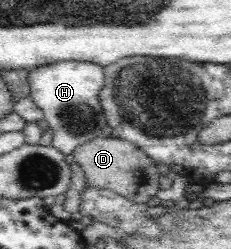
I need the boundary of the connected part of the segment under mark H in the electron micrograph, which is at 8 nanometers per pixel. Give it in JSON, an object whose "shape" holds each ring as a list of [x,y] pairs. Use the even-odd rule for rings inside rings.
{"shape":[[[67,61],[45,65],[27,73],[30,100],[42,111],[53,131],[53,145],[63,155],[71,154],[76,146],[102,136],[102,126],[107,123],[100,104],[103,90],[103,67],[96,63]]]}

